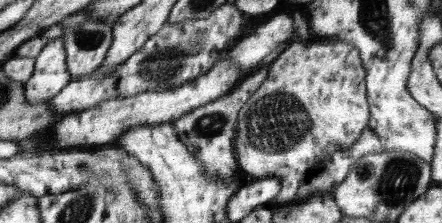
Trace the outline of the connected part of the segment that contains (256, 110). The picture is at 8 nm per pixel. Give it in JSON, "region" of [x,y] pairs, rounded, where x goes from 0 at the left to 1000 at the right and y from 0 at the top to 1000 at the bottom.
{"region":[[[663,184],[609,291],[611,341],[552,462],[541,502],[538,610],[529,628],[541,758],[577,803],[652,780],[661,753],[661,897],[672,879],[679,798],[729,700],[776,677],[803,646],[830,574],[839,498],[833,453],[830,318],[814,224],[787,193]]]}

